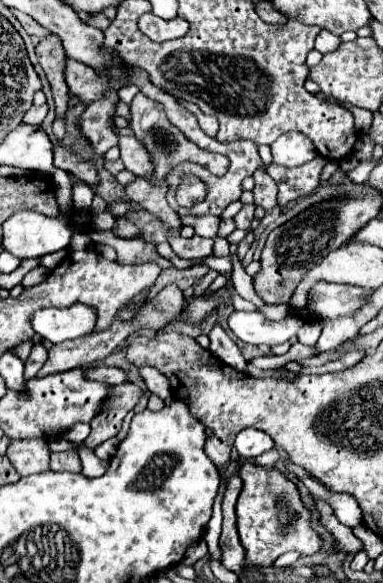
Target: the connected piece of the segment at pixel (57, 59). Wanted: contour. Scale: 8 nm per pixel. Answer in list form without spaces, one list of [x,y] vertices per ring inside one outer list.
[[[49,35],[37,45],[37,57],[39,65],[43,67],[47,81],[51,85],[51,93],[55,99],[55,121],[53,121],[53,135],[57,141],[65,135],[65,113],[67,113],[67,99],[69,99],[69,87],[63,77],[65,69],[65,51],[61,45],[61,39],[57,35]]]

